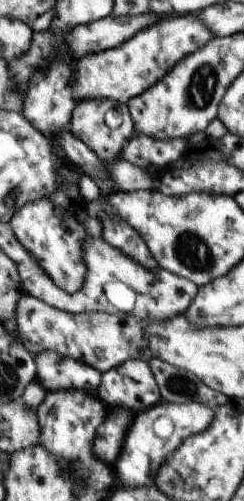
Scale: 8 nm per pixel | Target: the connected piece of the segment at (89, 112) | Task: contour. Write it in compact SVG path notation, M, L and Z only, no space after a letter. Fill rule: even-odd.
M78 100L74 111L72 112L70 122L70 133L80 141L83 141L83 143L85 143L85 145L87 145L103 163L112 163L113 160L118 159L119 155L121 155L123 145L135 135L135 127L128 106L112 100ZM114 108L121 113L121 121L123 121L123 123L121 123L119 127L115 127L115 129L109 129L105 124L104 117L109 109Z

